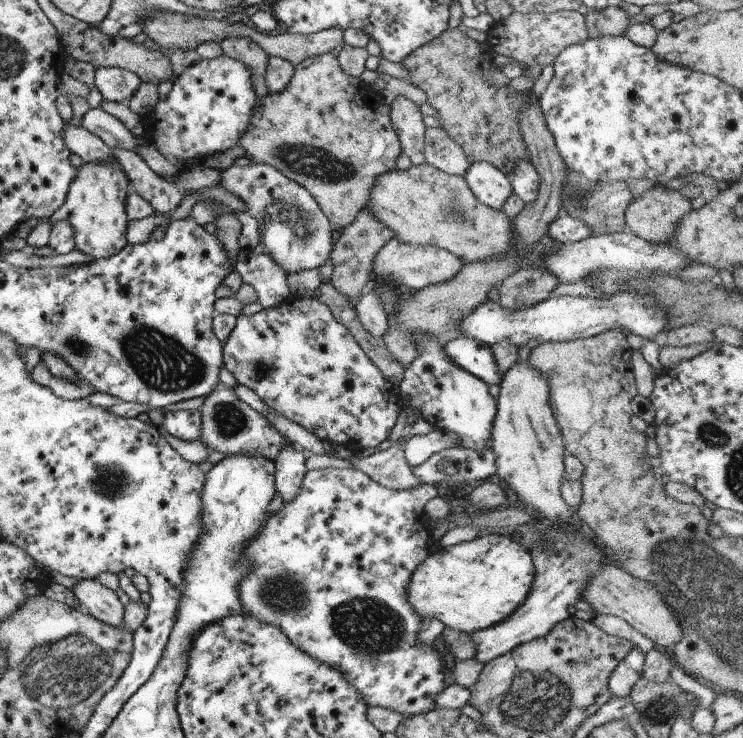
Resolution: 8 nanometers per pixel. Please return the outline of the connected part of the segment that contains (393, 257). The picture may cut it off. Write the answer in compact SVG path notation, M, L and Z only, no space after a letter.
M392 236L391 240L375 254L371 269L376 281L386 281L396 287L407 286L407 288L422 289L451 280L461 270L464 263L463 259L453 256L442 248L403 244Z

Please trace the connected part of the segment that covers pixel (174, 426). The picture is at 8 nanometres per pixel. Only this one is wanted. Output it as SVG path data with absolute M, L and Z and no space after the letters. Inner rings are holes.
M198 409L169 411L163 414L163 430L180 440L198 440L201 434L201 414Z

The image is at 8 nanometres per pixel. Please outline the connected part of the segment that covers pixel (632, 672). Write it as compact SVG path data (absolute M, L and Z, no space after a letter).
M635 645L619 660L619 664L615 666L607 680L607 686L613 698L625 698L631 694L633 684L642 677L643 661L643 654Z

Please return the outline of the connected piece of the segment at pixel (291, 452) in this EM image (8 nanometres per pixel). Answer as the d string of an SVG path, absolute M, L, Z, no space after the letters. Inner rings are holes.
M292 443L283 446L274 462L274 486L282 502L291 502L298 496L301 480L306 472L304 459L306 453Z

